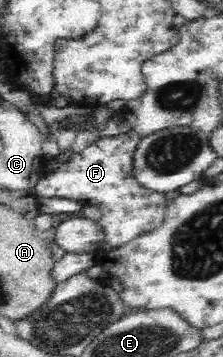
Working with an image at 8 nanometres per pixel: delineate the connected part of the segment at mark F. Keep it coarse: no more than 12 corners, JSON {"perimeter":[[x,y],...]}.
{"perimeter":[[99,138],[33,194],[98,206],[99,248],[163,224],[168,199],[133,173],[141,138]]}

